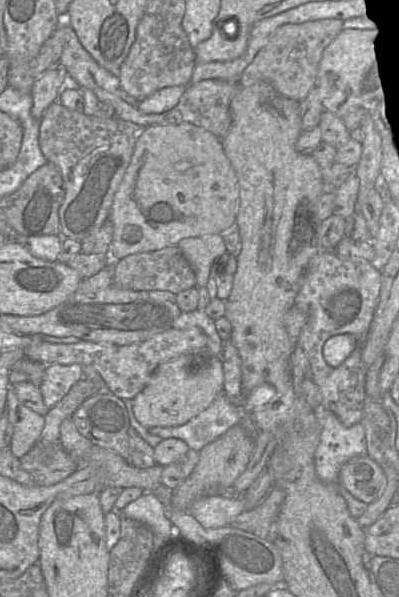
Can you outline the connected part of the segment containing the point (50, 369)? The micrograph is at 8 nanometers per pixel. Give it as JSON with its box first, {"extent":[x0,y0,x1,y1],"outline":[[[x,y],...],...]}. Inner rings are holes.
{"extent":[39,364,84,408],"outline":[[[79,364],[47,365],[39,390],[47,408],[55,406],[72,388],[84,377],[82,366]]]}

